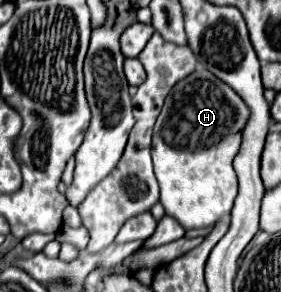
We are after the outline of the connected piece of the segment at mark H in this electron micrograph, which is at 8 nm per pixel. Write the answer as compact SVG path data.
M194 71L186 79L174 85L162 113L156 119L152 135L152 161L154 173L160 183L160 203L166 215L174 217L184 229L198 229L214 225L222 215L228 215L238 195L238 177L232 167L236 153L240 151L242 129L248 121L248 105L226 83L208 71Z

